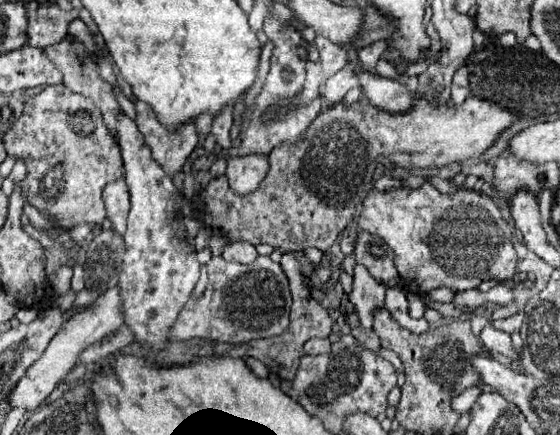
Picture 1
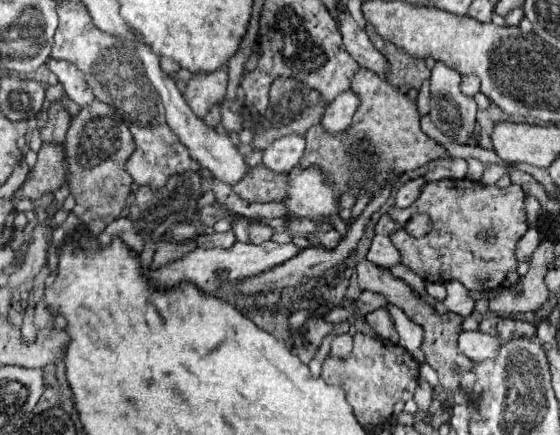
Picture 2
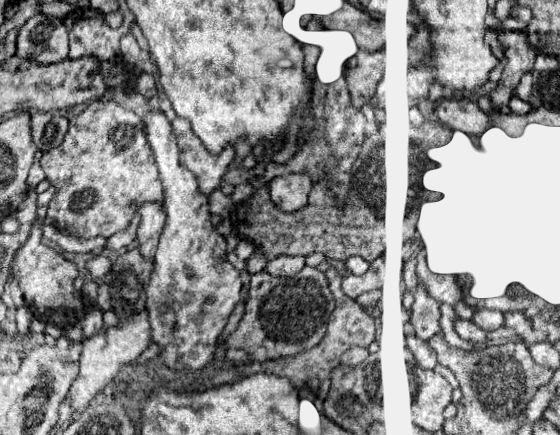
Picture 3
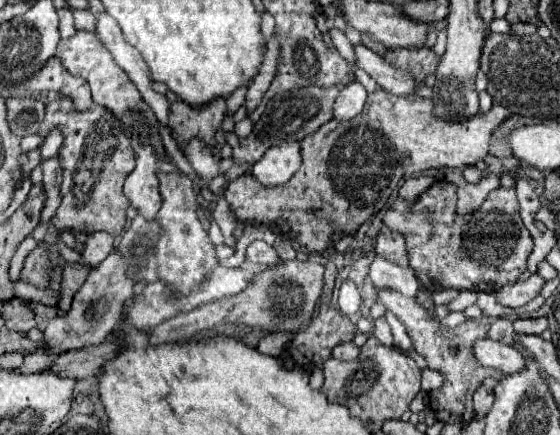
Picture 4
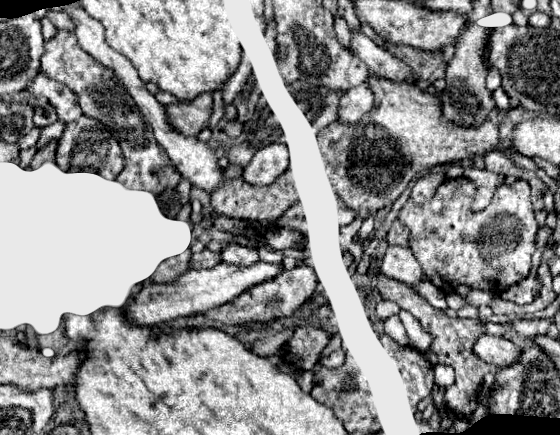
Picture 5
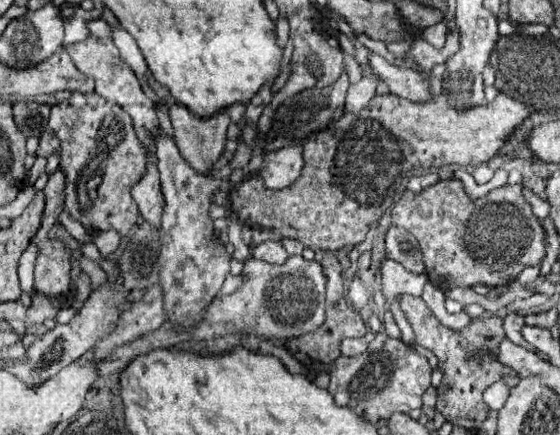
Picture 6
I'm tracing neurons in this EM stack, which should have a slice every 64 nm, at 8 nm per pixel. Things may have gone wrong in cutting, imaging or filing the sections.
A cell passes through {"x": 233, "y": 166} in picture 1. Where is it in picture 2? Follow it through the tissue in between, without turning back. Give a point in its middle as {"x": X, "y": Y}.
{"x": 283, "y": 156}

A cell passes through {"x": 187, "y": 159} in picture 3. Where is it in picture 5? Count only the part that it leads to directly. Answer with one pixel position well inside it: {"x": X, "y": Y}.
{"x": 188, "y": 118}

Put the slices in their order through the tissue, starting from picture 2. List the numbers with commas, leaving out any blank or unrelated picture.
2, 5, 4, 6, 1, 3

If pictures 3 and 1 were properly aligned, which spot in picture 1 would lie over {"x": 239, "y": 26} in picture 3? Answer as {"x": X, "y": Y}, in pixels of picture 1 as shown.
{"x": 197, "y": 13}

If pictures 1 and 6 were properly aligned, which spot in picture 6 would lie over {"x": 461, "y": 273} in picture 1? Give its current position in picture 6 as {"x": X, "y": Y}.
{"x": 495, "y": 268}

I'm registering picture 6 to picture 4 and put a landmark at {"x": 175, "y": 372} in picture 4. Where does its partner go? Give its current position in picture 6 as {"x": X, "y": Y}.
{"x": 184, "y": 372}

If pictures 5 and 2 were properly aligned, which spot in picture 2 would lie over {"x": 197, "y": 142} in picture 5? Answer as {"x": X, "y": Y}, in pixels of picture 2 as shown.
{"x": 209, "y": 130}

